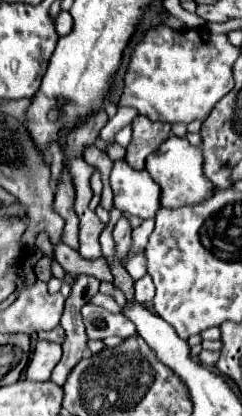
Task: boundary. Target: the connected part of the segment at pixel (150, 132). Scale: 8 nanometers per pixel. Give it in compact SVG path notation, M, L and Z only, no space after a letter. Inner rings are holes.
M145 115L135 117L133 125L133 139L127 145L127 155L125 161L133 167L133 169L143 169L145 157L153 151L159 149L159 145L171 135L171 125L169 123L157 123L147 119Z

